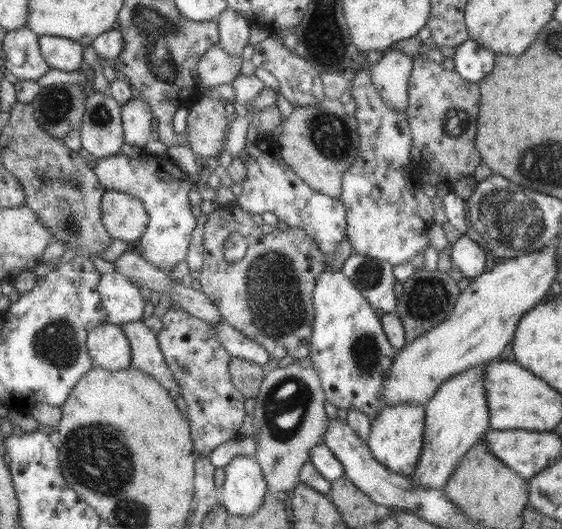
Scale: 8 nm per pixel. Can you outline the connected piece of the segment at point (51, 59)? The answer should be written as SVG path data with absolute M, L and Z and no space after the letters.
M38 36L43 60L54 69L63 72L80 70L79 66L84 62L85 48L69 38L57 36Z

